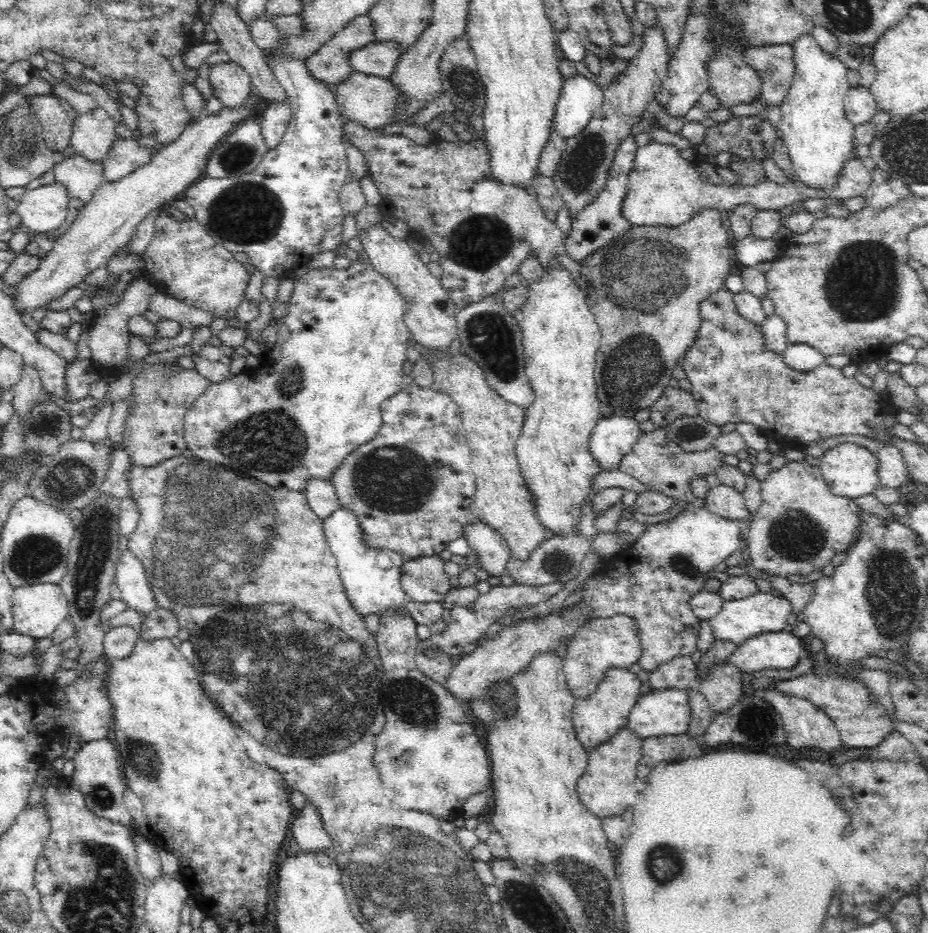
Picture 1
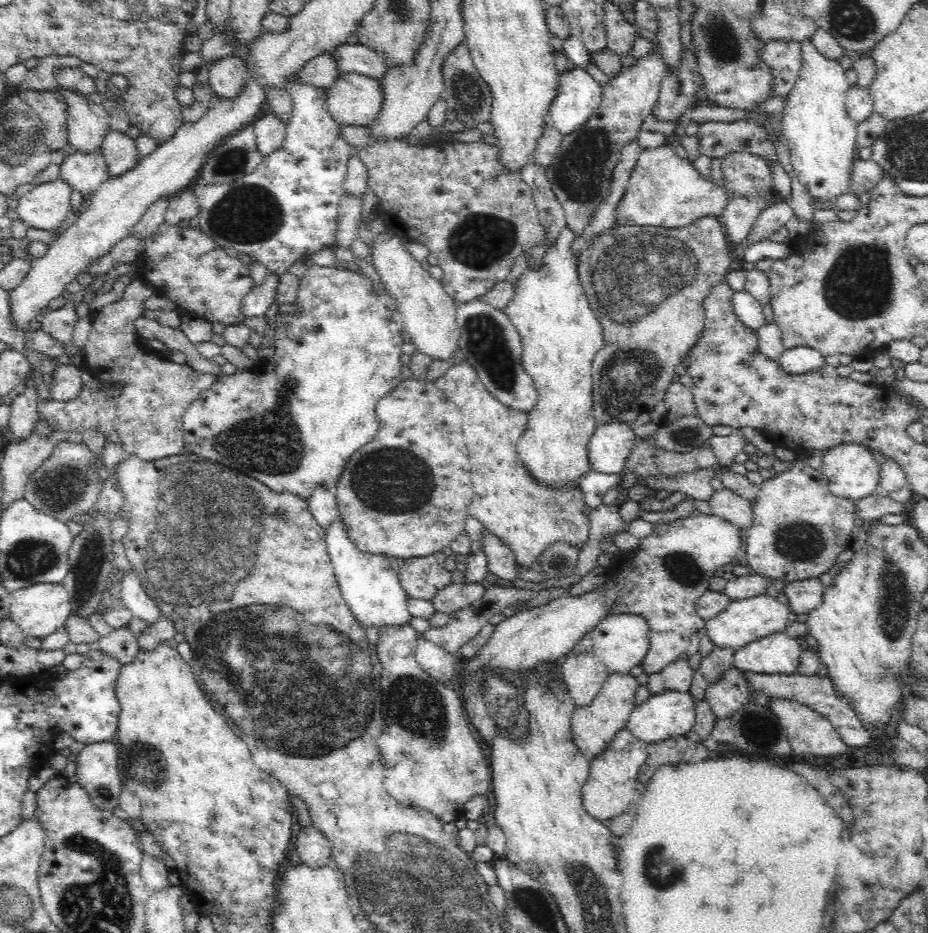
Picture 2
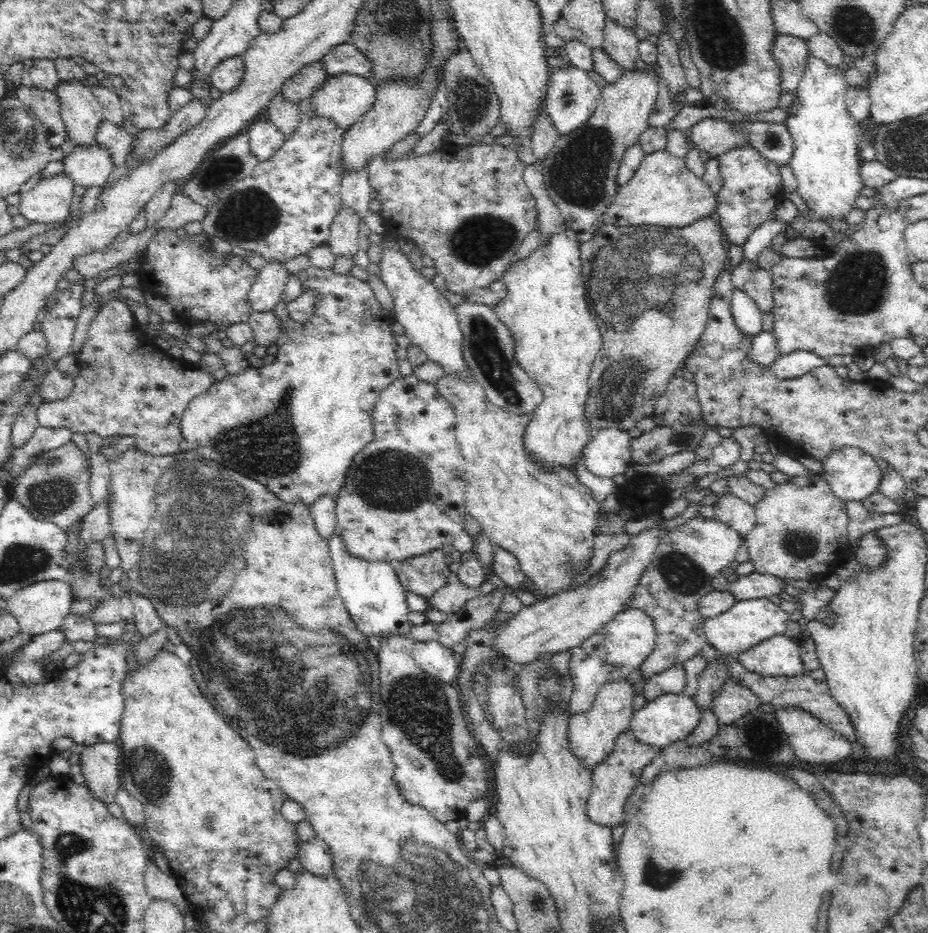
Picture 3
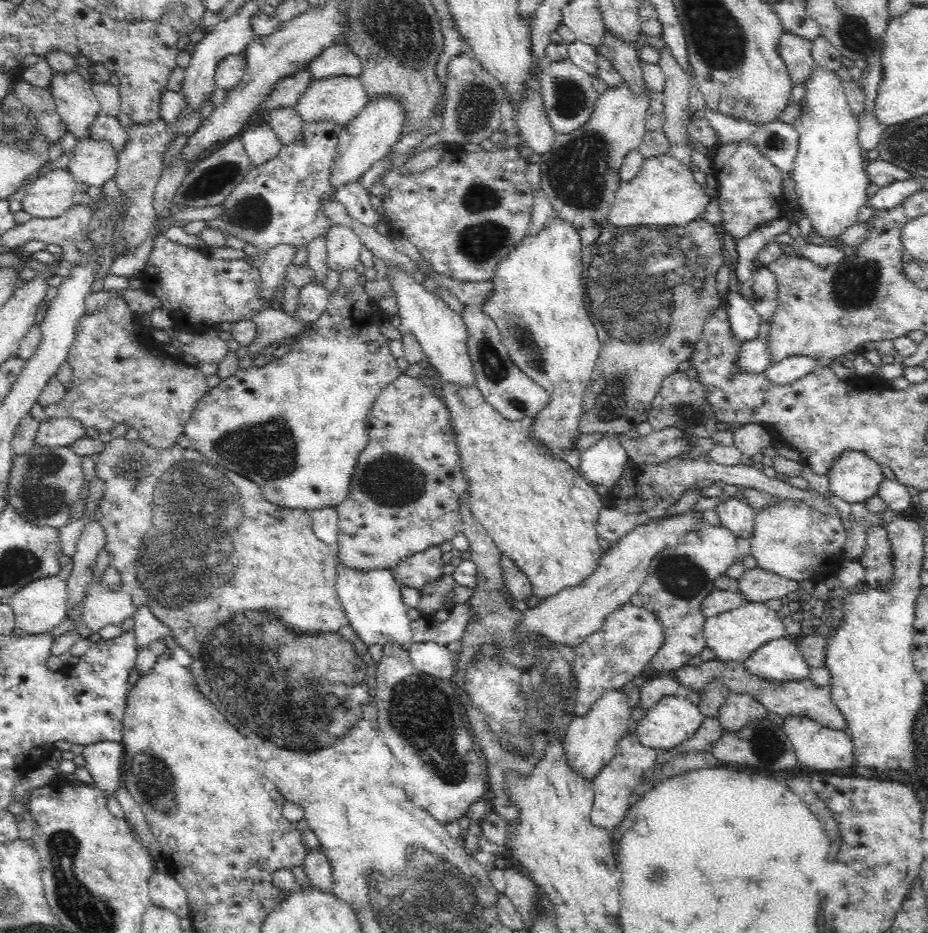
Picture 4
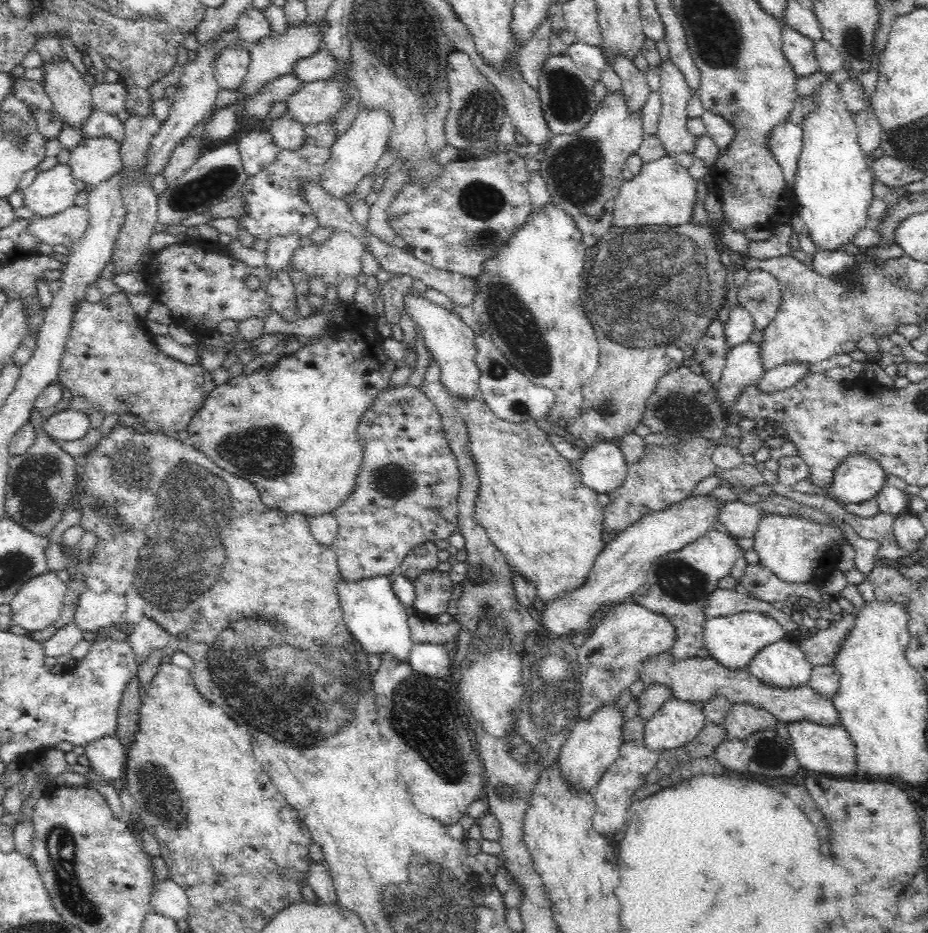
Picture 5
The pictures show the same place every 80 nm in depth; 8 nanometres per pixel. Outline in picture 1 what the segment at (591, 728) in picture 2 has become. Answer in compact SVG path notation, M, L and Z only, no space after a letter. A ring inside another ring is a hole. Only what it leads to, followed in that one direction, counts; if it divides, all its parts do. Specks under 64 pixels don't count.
M612 668L607 670L606 676L599 681L598 689L589 698L575 700L571 721L575 736L587 753L598 745L606 744L615 733L626 728L630 711L640 698L640 686L641 681L636 674L628 669Z

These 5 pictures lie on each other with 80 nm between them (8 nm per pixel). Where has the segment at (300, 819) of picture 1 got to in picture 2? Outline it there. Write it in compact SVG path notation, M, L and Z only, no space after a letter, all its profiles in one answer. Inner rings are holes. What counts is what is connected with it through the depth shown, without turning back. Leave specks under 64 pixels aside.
M312 824L307 829L300 829L298 832L296 850L300 860L304 861L308 867L332 866L330 841Z

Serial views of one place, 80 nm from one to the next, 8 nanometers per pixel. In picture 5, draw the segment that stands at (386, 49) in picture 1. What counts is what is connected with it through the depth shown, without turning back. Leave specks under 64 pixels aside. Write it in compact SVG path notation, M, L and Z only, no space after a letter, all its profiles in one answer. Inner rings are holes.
M322 48L305 59L297 60L294 64L292 75L298 77L303 83L316 82L317 80L328 80L340 70L336 65L330 51Z

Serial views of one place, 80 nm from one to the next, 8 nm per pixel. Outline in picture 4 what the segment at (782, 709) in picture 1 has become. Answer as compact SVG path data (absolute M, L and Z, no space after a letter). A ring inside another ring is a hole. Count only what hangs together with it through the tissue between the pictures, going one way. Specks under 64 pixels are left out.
M802 716L784 718L783 731L793 744L797 762L809 769L832 772L853 768L853 742L848 731L826 728Z

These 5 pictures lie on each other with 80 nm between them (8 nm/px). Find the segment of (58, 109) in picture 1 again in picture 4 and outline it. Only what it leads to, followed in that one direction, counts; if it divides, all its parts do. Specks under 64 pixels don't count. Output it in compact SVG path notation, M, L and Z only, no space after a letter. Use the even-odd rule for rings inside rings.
M16 79L13 86L17 99L37 120L37 129L49 144L58 143L66 134L67 126L56 110L54 99L46 88L34 86L25 80Z

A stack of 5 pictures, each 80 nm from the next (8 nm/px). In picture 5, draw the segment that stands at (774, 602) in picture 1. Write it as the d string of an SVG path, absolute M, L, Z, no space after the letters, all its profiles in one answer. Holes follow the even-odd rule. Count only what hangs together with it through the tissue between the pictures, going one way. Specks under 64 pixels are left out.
M741 612L710 618L703 633L704 647L710 657L728 669L747 668L754 656L767 645L782 641L785 633L773 617L763 613Z

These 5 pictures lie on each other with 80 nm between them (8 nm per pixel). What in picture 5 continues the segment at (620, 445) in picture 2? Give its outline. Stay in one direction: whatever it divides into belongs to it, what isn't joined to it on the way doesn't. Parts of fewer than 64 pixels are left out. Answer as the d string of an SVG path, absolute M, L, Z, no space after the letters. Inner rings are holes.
M602 440L587 449L575 463L583 485L597 494L609 494L623 483L627 475L627 462L614 442Z

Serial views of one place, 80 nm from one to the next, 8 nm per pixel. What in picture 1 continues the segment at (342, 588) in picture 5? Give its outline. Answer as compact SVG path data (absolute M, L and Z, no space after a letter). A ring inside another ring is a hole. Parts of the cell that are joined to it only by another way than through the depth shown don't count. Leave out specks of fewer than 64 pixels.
M340 507L335 510L323 522L323 531L325 539L332 555L336 556L336 564L338 576L341 577L342 584L346 588L346 596L350 596L350 600L354 600L354 608L358 608L358 614L363 618L365 616L378 616L383 613L406 613L405 604L408 598L402 588L400 575L402 563L406 561L404 556L390 549L371 549L364 541L364 533L361 531L360 521L356 517L356 513Z

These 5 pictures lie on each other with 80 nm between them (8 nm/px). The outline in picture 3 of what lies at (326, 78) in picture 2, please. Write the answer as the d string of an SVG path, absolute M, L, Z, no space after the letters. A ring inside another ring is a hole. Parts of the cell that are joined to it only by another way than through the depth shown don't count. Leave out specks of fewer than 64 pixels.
M320 61L311 62L301 68L298 74L291 76L280 88L280 95L288 101L292 101L298 106L299 101L303 98L310 97L310 92L316 90L316 86L320 86L326 78L326 75Z

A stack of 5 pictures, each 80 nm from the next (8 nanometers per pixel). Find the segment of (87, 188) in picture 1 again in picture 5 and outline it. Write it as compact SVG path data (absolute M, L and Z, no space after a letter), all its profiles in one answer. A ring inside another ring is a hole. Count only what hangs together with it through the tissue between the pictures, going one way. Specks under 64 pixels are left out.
M109 136L83 138L70 151L70 160L67 162L74 179L86 183L90 189L117 174L123 168L120 155L122 143Z

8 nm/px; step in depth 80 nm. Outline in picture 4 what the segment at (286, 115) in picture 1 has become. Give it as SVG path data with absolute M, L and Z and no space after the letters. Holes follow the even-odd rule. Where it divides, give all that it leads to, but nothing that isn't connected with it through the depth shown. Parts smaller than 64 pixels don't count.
M253 125L246 128L239 136L246 155L251 163L251 170L272 160L283 148L270 126Z

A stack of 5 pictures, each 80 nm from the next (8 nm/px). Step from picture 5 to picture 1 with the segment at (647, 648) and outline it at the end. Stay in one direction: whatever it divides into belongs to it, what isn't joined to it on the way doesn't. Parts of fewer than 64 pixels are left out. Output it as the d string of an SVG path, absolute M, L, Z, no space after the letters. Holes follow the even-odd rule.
M614 615L602 620L588 621L580 626L567 646L563 660L563 672L568 689L576 700L589 698L598 689L599 681L606 676L608 669L630 669L642 657L642 644L636 635L636 623L626 615Z

